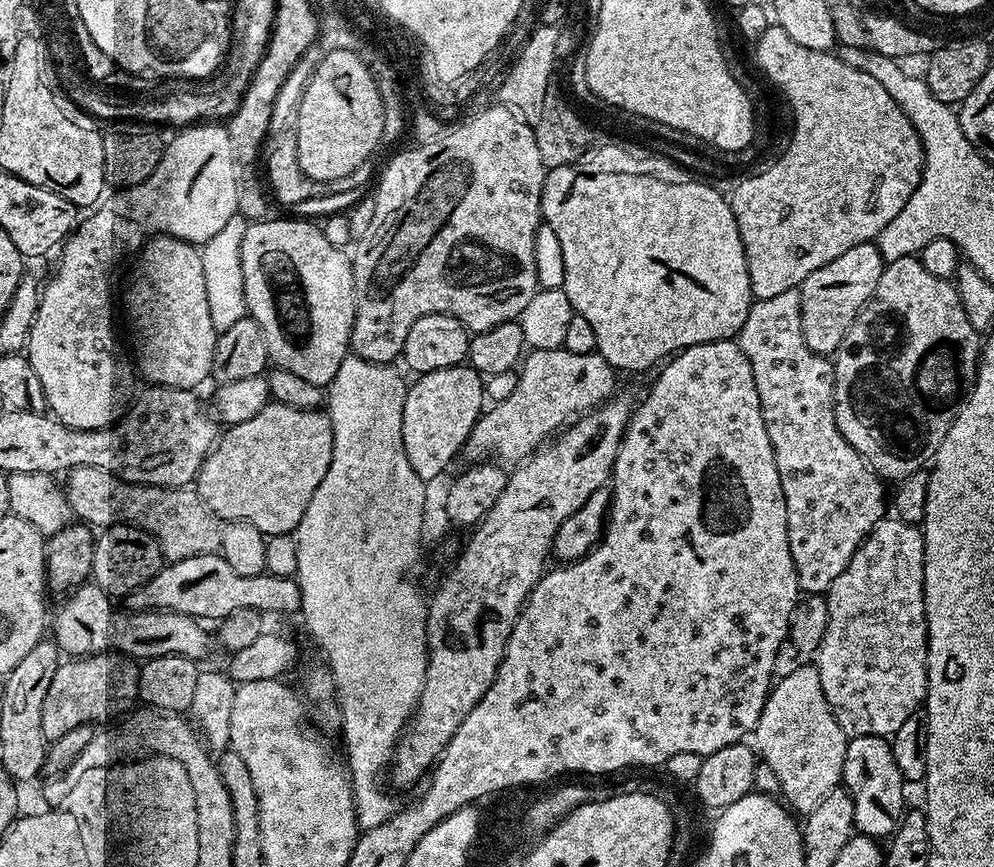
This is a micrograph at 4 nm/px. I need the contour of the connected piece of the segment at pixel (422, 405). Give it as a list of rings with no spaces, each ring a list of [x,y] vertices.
[[[464,364],[425,372],[416,381],[411,381],[402,410],[402,442],[406,446],[406,458],[410,458],[410,466],[414,466],[414,474],[418,474],[426,482],[432,482],[435,476],[442,475],[451,466],[452,459],[461,455],[464,443],[486,408],[483,383],[485,381],[480,373]]]

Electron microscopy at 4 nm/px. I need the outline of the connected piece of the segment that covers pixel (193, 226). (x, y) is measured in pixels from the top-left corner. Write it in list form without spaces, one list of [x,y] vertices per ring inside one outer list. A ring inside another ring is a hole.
[[[199,122],[176,134],[173,140],[167,141],[162,162],[158,162],[154,174],[150,174],[146,182],[133,188],[113,191],[113,196],[109,195],[95,209],[97,212],[93,216],[85,220],[83,217],[77,223],[72,235],[59,249],[60,261],[56,264],[56,273],[49,278],[48,285],[43,285],[40,305],[28,331],[26,355],[30,366],[34,366],[34,374],[38,374],[38,382],[42,382],[51,415],[68,428],[106,428],[120,419],[129,403],[128,391],[132,388],[134,368],[129,357],[127,360],[120,353],[116,328],[112,325],[111,276],[112,271],[119,266],[120,259],[131,252],[132,255],[139,253],[145,240],[161,234],[202,246],[214,238],[214,234],[218,234],[218,230],[222,230],[222,226],[226,226],[232,216],[237,215],[238,165],[227,127],[220,122]]]

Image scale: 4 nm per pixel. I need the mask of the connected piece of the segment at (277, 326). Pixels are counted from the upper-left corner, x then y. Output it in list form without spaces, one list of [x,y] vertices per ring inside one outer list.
[[[272,219],[249,223],[246,238],[242,238],[242,282],[248,315],[258,322],[262,338],[266,338],[269,361],[275,367],[290,370],[306,382],[327,386],[350,355],[356,305],[352,258],[344,248],[326,239],[323,227],[315,228],[308,220]]]

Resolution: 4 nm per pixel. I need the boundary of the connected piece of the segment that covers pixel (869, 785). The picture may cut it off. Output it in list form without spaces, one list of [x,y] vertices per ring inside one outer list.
[[[874,734],[851,737],[846,746],[846,758],[842,766],[842,784],[854,802],[856,832],[873,838],[891,837],[906,811],[906,781],[902,770],[898,770],[898,762],[894,762],[891,739]]]

